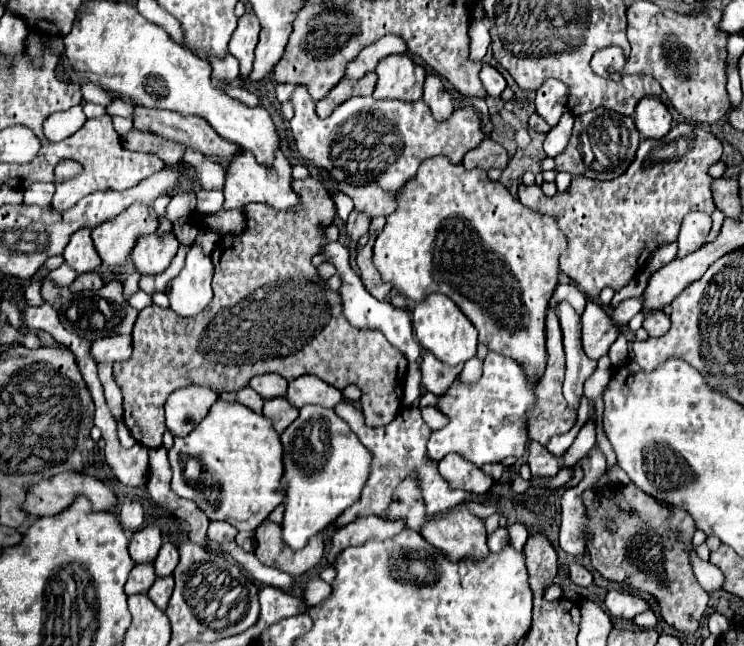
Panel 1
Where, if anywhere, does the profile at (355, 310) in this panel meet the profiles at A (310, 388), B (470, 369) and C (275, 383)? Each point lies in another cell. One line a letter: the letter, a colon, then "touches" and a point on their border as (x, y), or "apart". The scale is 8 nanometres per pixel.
A: apart
B: apart
C: apart

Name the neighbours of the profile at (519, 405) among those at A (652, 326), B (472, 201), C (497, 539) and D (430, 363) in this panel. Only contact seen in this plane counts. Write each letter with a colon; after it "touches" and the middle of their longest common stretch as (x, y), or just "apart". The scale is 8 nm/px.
A: apart
B: touches (517, 363)
C: apart
D: touches (449, 386)

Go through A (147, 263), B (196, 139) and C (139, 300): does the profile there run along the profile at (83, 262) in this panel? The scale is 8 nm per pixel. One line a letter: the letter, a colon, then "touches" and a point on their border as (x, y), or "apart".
A: apart
B: apart
C: apart

